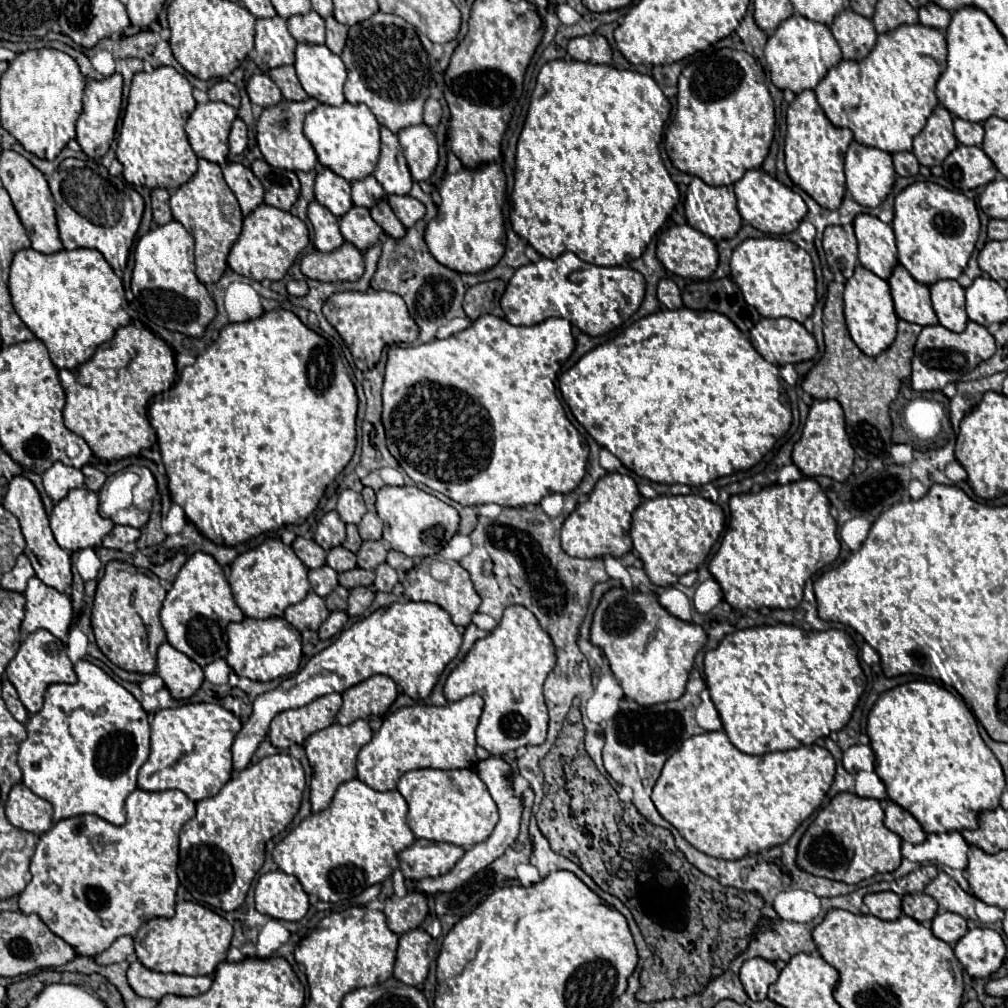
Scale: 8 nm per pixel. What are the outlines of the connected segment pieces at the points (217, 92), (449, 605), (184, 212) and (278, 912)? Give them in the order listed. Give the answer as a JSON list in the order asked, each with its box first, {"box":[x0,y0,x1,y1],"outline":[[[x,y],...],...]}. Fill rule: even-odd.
[{"box":[209,80,239,108],"outline":[[[221,80],[213,88],[209,88],[209,100],[219,100],[233,108],[239,108],[239,90],[235,84]]]},{"box":[403,560,481,628],"outline":[[[423,560],[419,564],[419,570],[407,572],[407,578],[403,582],[405,596],[409,600],[413,600],[413,602],[431,602],[431,604],[441,606],[445,612],[449,612],[449,616],[451,616],[451,620],[453,620],[455,626],[463,626],[465,628],[467,624],[471,624],[471,618],[477,612],[477,608],[481,604],[481,598],[479,598],[477,590],[473,588],[467,570],[463,570],[457,562],[447,562],[445,560],[445,564],[449,564],[449,568],[451,568],[451,574],[449,574],[447,580],[437,580],[431,574],[431,562],[427,562],[427,560]]]},{"box":[171,160,243,284],"outline":[[[199,160],[197,174],[171,194],[171,214],[195,238],[195,264],[197,278],[203,284],[215,284],[227,270],[227,256],[231,246],[241,234],[243,214],[237,198],[223,180],[221,168],[213,162]]]},{"box":[255,870,309,922],"outline":[[[281,870],[267,872],[255,886],[257,910],[275,920],[299,922],[309,910],[309,898],[295,876]]]}]

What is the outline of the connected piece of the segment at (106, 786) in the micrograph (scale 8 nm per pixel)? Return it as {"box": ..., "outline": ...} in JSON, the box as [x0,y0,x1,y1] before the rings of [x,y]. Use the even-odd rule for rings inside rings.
{"box":[17,660,149,826],"outline":[[[79,660],[75,664],[75,674],[77,674],[77,682],[75,684],[51,684],[45,692],[45,704],[41,708],[41,712],[33,714],[25,728],[27,728],[27,740],[21,742],[19,746],[19,758],[17,758],[17,764],[23,772],[23,784],[37,796],[41,796],[43,800],[51,802],[55,814],[53,814],[53,820],[59,822],[59,820],[65,820],[65,818],[73,818],[73,816],[81,816],[81,814],[95,814],[115,826],[121,826],[125,824],[125,798],[137,788],[137,770],[145,764],[145,760],[149,758],[149,722],[147,722],[147,712],[141,708],[141,704],[121,686],[117,684],[109,674],[105,674],[101,668],[97,668],[95,664],[87,662],[87,660]]]}

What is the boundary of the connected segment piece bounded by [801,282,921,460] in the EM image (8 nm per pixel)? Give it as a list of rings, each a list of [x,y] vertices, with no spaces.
[[[831,282],[827,290],[827,302],[823,308],[823,334],[825,334],[825,354],[815,364],[803,380],[803,390],[815,400],[837,400],[845,412],[847,430],[853,442],[853,450],[859,458],[873,460],[885,456],[891,448],[891,420],[887,416],[889,404],[897,398],[901,380],[911,376],[913,348],[921,326],[899,320],[897,338],[877,358],[867,358],[851,340],[845,318],[843,318],[843,284]]]

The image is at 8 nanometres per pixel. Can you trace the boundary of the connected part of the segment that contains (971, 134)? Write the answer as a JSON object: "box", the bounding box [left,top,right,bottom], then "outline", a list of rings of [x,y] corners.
{"box":[953,118,983,146],"outline":[[[961,118],[953,120],[955,138],[965,146],[981,146],[983,144],[983,126],[975,122],[965,122]]]}

